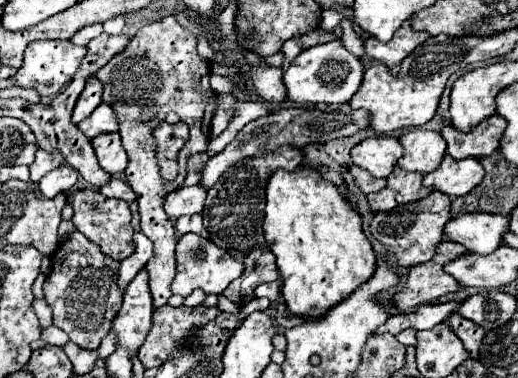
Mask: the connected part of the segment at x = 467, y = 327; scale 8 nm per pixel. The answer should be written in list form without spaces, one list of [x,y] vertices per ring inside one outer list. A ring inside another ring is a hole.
[[[456,311],[452,313],[452,317],[448,317],[448,325],[450,329],[456,333],[456,337],[464,343],[466,351],[470,353],[472,359],[478,357],[478,349],[482,345],[482,337],[484,337],[484,329],[480,325],[474,325],[472,321],[466,321],[464,317],[460,317]]]

